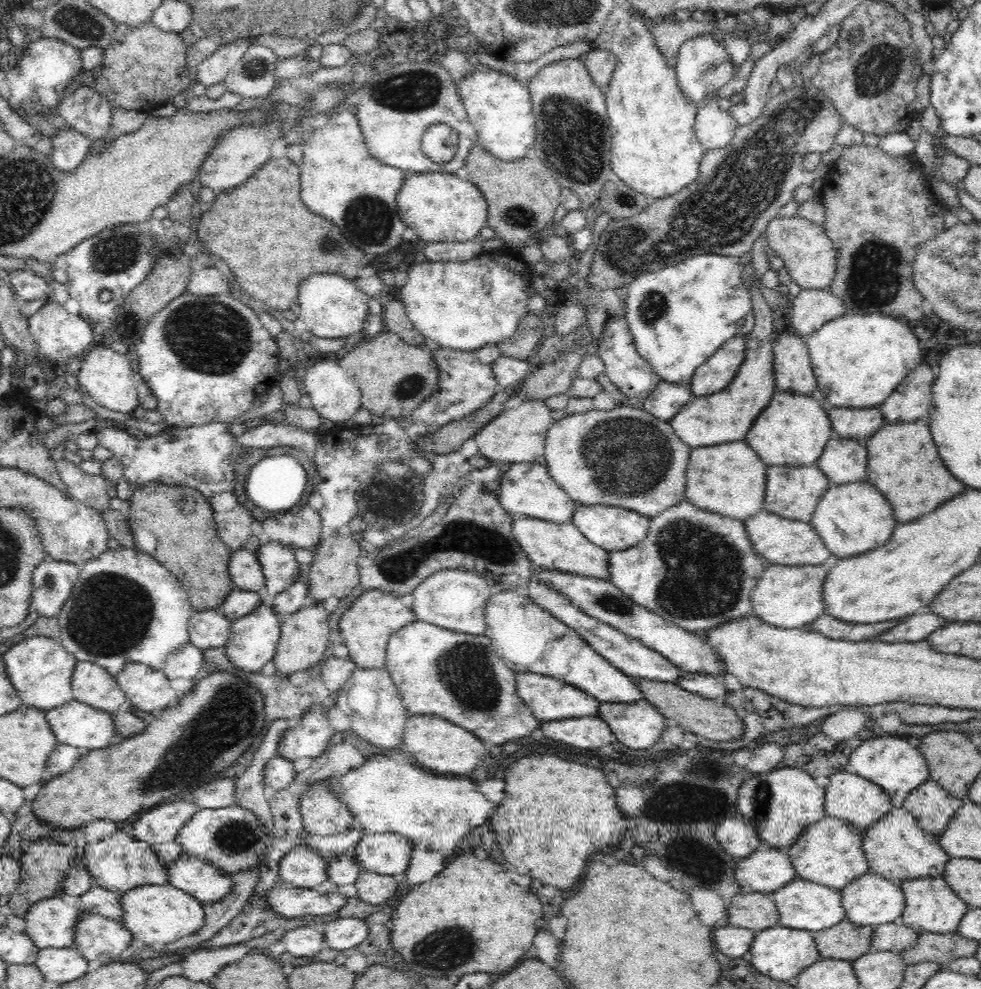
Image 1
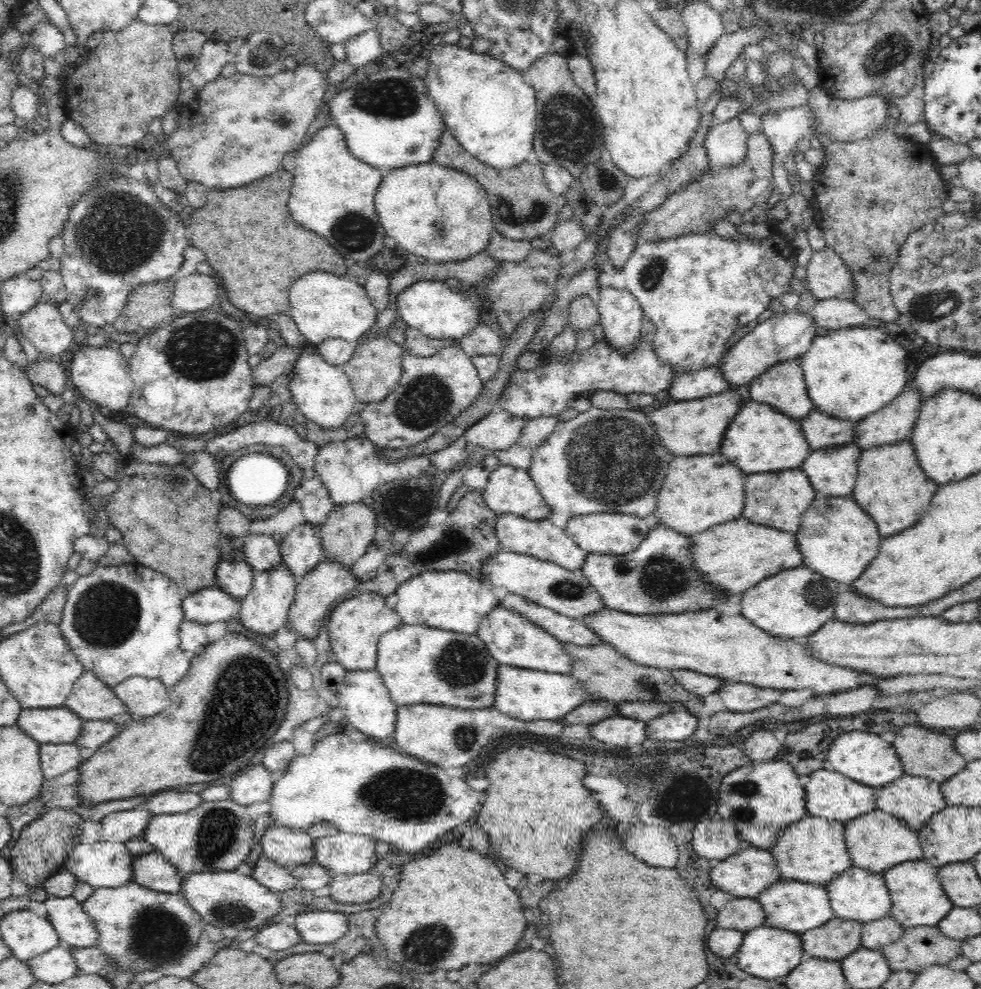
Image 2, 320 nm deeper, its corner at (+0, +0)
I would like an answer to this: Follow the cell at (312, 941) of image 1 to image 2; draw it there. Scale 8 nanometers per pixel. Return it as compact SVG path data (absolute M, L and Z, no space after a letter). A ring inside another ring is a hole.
M290 921L270 922L255 934L254 939L260 946L275 951L292 948L302 942L298 929Z

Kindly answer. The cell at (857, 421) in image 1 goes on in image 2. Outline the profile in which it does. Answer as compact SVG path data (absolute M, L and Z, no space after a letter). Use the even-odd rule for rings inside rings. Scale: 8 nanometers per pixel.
M813 410L800 423L812 451L852 443L857 425L852 420L840 420L818 410Z

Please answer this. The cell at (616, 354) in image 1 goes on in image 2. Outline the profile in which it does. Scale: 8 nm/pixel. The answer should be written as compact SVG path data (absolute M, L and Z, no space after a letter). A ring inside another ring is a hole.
M600 286L596 306L599 310L599 323L608 343L622 353L635 349L645 318L636 296L627 290Z

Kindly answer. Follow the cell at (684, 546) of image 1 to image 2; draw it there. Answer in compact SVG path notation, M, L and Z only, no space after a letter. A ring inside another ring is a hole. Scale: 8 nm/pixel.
M655 524L636 550L625 555L588 553L581 571L606 607L633 615L700 611L726 602L730 596L703 581L691 559L690 548L690 535Z

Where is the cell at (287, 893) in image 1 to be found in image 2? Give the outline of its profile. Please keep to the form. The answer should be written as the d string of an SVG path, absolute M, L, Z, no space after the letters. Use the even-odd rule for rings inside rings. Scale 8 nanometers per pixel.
M232 871L189 873L183 876L181 893L189 900L194 910L208 925L218 926L221 929L230 926L236 930L254 928L270 923L270 918L281 911L280 895L272 892L251 876L245 876Z

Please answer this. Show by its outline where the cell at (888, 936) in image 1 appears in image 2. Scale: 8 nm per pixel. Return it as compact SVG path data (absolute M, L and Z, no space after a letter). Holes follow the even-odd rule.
M889 914L880 920L863 923L861 946L869 949L882 950L883 946L900 940L904 927Z

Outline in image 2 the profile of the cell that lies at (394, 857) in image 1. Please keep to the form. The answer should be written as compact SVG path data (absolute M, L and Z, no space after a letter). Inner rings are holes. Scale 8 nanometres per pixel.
M338 831L332 836L314 839L315 858L328 872L336 875L368 873L379 859L374 853L376 841L369 836Z

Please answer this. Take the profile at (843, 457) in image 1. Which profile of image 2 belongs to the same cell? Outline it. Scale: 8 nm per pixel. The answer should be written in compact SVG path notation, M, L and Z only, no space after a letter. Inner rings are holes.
M849 443L812 451L800 466L817 494L851 497L857 479L861 449Z

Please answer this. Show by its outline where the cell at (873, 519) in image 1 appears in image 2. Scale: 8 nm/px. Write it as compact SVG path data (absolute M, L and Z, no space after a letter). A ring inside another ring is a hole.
M816 494L814 502L803 514L799 529L795 533L798 548L803 556L803 565L811 568L814 572L830 580L836 581L841 587L851 586L858 580L865 568L874 560L878 554L878 544L880 544L880 534L876 524L864 509L851 497L844 496L824 496Z

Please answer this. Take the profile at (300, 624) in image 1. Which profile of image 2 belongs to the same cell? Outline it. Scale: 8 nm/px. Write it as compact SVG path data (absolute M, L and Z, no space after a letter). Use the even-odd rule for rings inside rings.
M325 556L304 578L295 590L295 599L288 613L290 625L298 638L314 638L330 614L330 606L339 596L344 596L358 586L360 579L352 573L352 568L336 563L332 557Z

